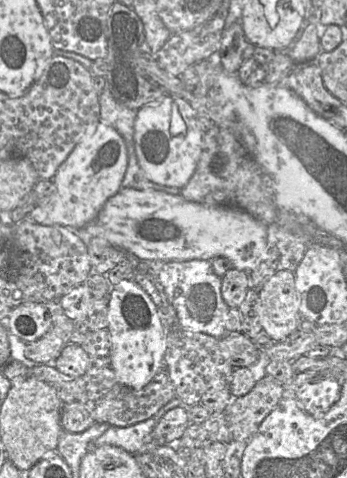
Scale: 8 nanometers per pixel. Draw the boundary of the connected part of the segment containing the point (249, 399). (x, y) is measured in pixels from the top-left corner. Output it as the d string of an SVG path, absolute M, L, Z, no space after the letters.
M265 375L244 396L233 398L225 416L233 441L247 443L262 421L284 397L285 387L275 378Z

